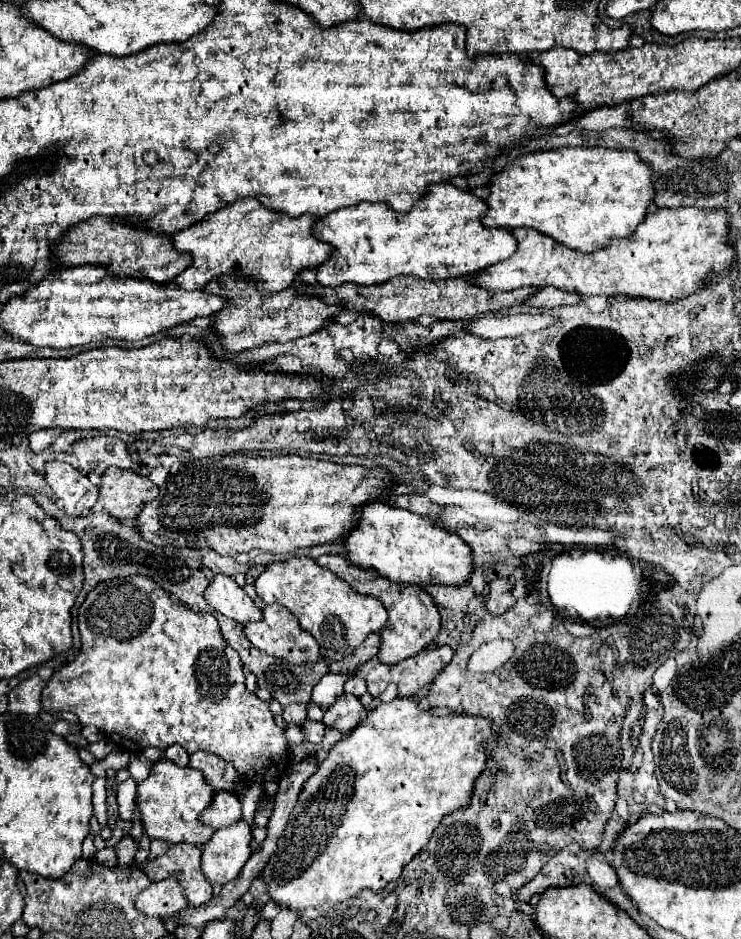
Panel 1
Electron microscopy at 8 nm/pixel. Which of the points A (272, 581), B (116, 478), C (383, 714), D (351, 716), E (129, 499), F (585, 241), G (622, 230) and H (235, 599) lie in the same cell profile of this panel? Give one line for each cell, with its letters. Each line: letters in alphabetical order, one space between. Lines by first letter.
A
B E
C
D
F G
H

